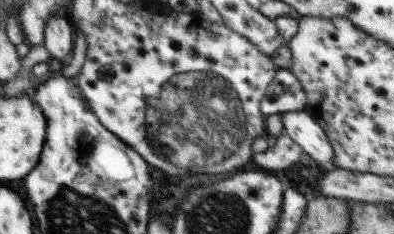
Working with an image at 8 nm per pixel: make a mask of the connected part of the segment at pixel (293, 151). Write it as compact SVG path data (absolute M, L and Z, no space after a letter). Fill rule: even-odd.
M281 130L279 135L271 139L271 144L265 151L252 154L251 165L255 168L285 169L300 161L303 152L303 148Z

